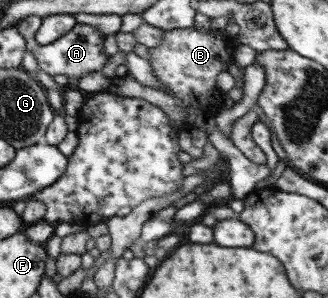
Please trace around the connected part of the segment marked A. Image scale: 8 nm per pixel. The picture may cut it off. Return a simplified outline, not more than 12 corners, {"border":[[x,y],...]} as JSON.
{"border":[[40,18],[17,24],[40,70],[72,82],[108,64],[105,36],[84,23],[50,44]]}

